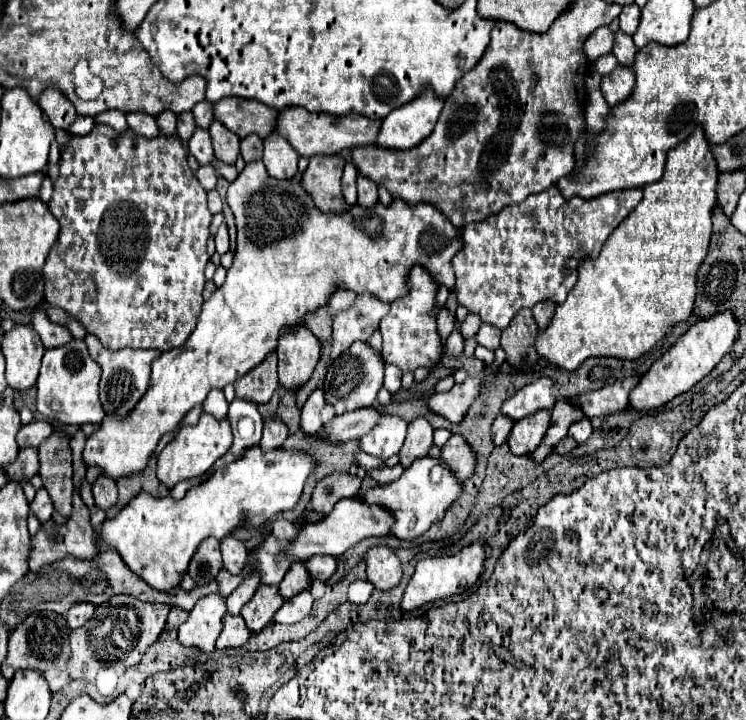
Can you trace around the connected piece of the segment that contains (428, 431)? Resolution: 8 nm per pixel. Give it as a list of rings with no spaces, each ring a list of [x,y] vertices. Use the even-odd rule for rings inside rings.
[[[419,418],[409,424],[403,450],[399,452],[399,464],[403,468],[407,468],[407,466],[411,466],[411,462],[415,458],[427,456],[431,448],[433,448],[433,428],[431,428],[431,424],[427,424],[427,420]]]

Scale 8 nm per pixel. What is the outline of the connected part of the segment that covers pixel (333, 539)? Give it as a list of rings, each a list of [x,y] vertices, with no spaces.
[[[341,498],[333,512],[329,516],[325,516],[321,522],[315,524],[307,524],[299,530],[299,536],[295,538],[293,546],[289,548],[289,552],[297,558],[311,558],[315,554],[331,554],[331,556],[341,556],[345,550],[349,550],[351,546],[359,544],[365,538],[371,536],[389,536],[391,528],[395,524],[395,516],[391,514],[391,510],[377,506],[377,504],[367,504],[361,502],[359,498]]]

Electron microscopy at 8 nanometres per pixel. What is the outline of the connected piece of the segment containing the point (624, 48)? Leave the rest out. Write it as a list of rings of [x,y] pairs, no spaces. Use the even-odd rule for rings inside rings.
[[[621,30],[617,32],[615,36],[615,46],[613,46],[613,54],[617,56],[619,64],[621,66],[627,66],[627,68],[633,68],[633,62],[635,62],[635,54],[637,54],[637,48],[631,40],[631,36],[623,34]]]

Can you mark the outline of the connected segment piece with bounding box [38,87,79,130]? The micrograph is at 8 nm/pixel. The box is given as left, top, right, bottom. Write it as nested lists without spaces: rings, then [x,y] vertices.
[[[48,87],[41,94],[38,104],[55,128],[65,128],[67,130],[75,122],[75,118],[79,116],[77,110],[71,106],[71,102],[53,87]]]

